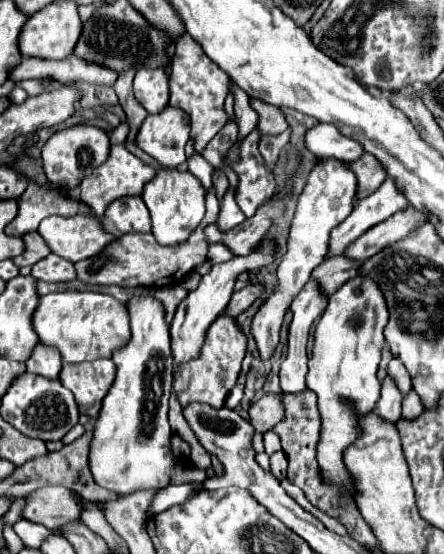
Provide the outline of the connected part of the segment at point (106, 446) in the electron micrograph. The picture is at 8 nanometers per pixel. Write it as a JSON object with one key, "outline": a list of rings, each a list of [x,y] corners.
{"outline":[[[151,296],[131,298],[129,316],[131,340],[113,352],[117,376],[113,388],[103,398],[103,408],[93,428],[89,470],[101,488],[119,496],[149,488],[161,490],[169,484],[203,484],[207,478],[205,470],[191,468],[171,452],[173,430],[167,420],[167,400],[173,384],[173,356],[163,306]]]}

